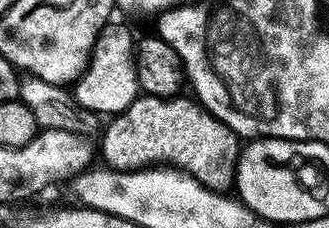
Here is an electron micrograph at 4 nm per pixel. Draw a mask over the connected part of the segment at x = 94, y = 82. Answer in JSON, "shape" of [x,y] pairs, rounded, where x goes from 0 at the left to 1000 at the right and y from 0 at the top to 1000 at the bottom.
{"shape":[[[347,83],[310,123],[286,193],[286,224],[274,237],[274,281],[264,285],[261,316],[237,342],[219,404],[228,447],[252,482],[261,474],[286,496],[334,496],[331,504],[374,496],[426,421],[413,162],[395,149],[389,114],[368,110]]]}

